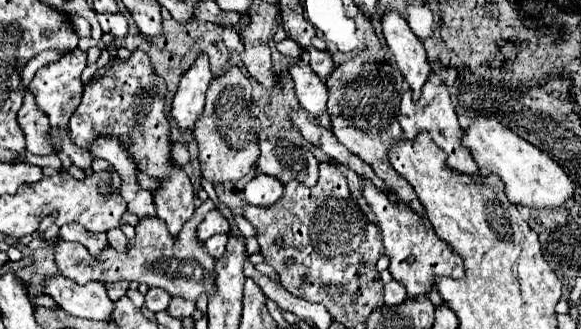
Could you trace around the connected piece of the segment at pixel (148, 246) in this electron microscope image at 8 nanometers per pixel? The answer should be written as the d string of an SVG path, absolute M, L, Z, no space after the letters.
M213 201L201 203L195 209L193 217L183 225L179 235L171 235L167 231L167 225L159 217L141 217L135 227L135 237L129 241L129 247L123 253L107 243L101 255L93 257L81 243L59 241L55 247L55 263L63 277L73 279L77 283L89 283L91 279L101 283L137 281L145 283L147 287L161 287L173 297L197 301L201 293L207 295L215 291L215 257L211 257L205 245L197 239L197 227L211 209L215 209Z

